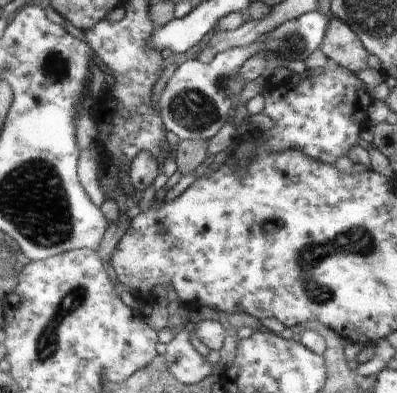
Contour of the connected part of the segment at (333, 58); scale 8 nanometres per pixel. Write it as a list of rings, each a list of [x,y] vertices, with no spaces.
[[[330,16],[320,50],[329,58],[330,64],[336,64],[350,72],[368,68],[369,51],[365,49],[357,33],[334,16]]]

